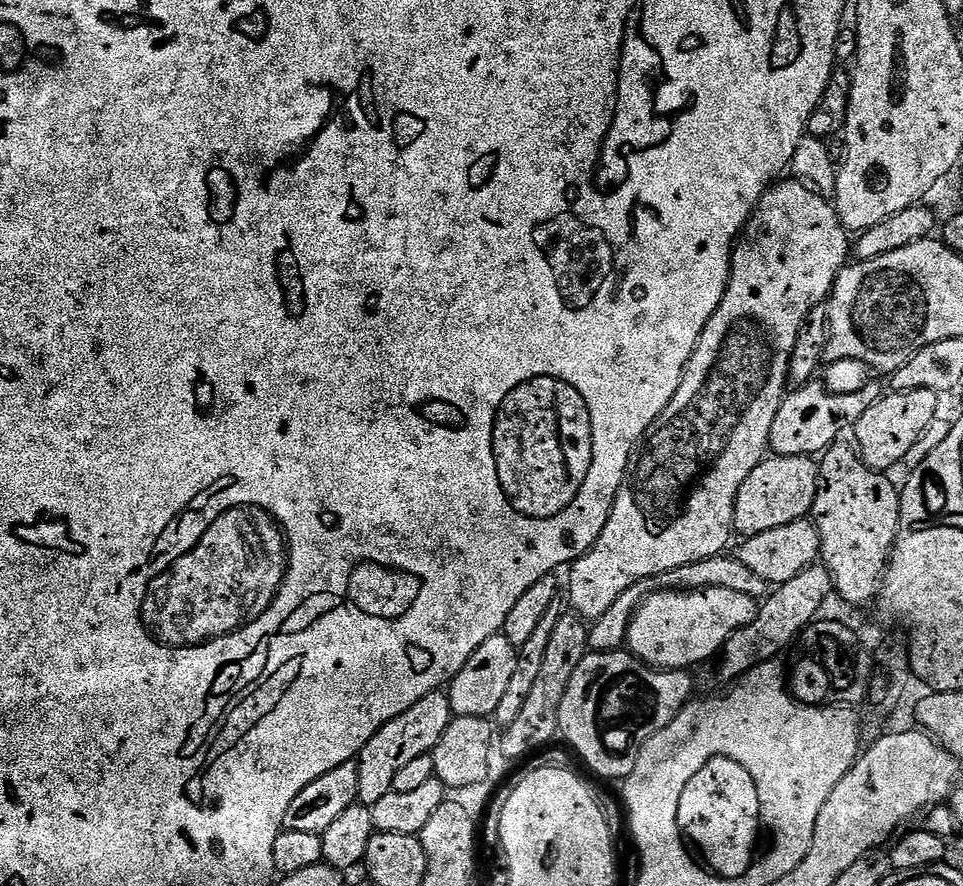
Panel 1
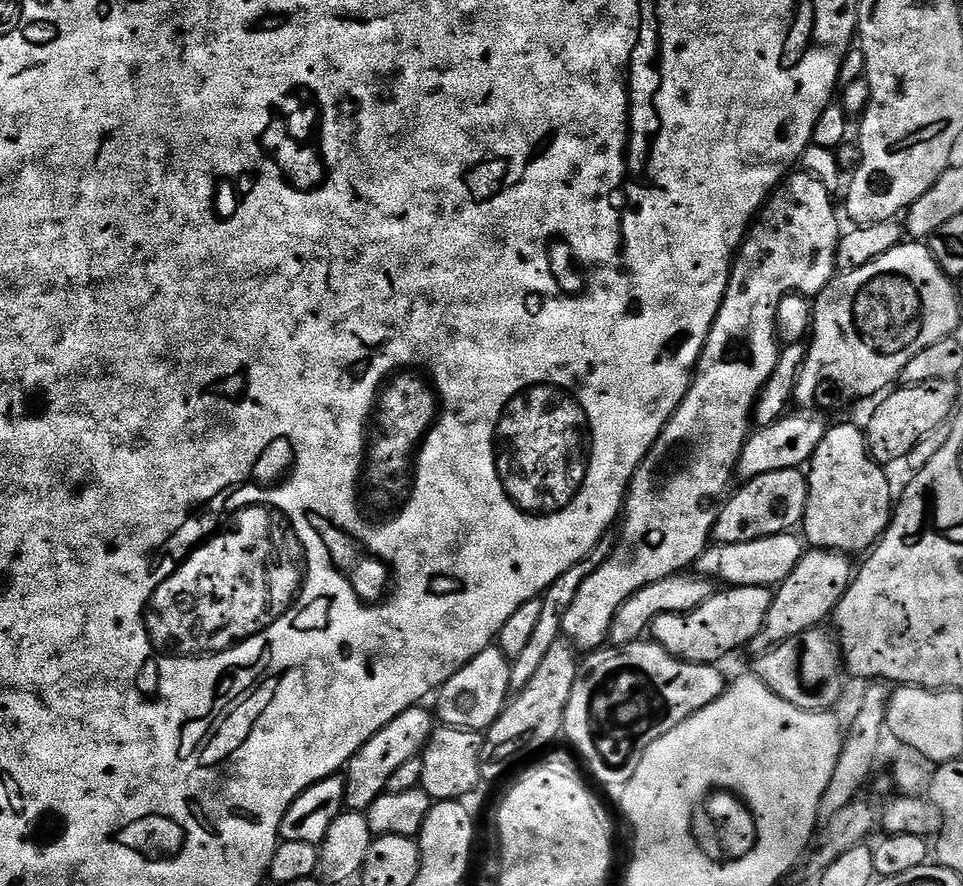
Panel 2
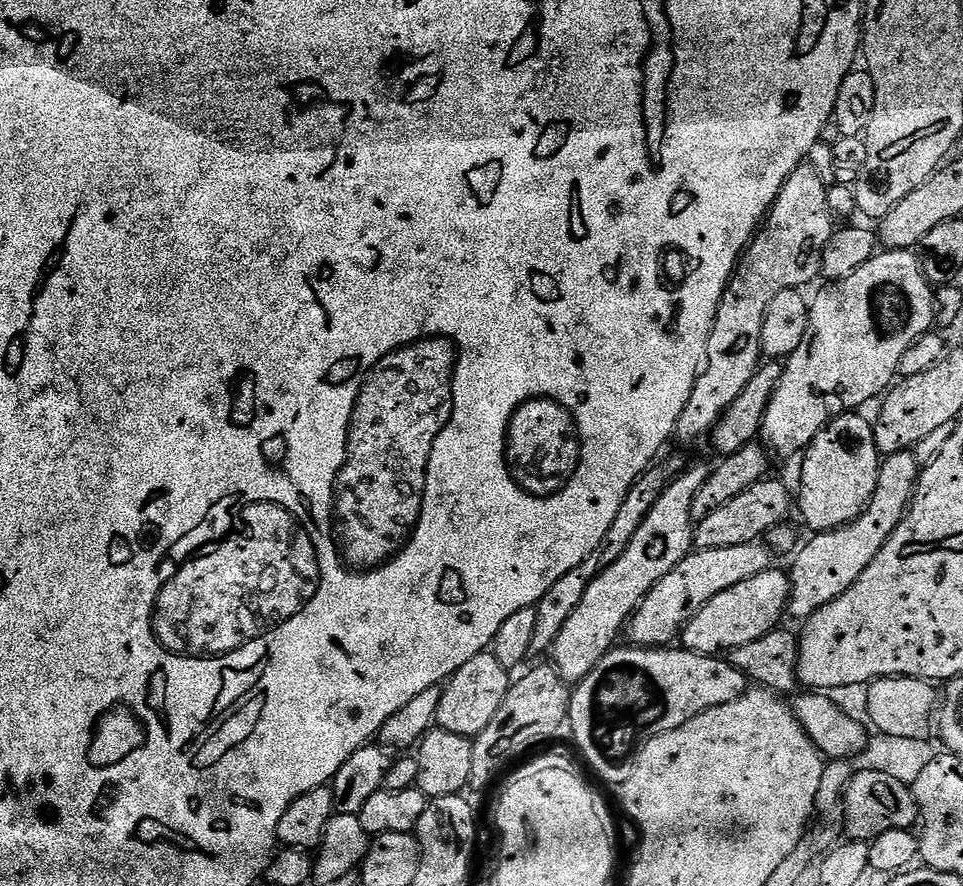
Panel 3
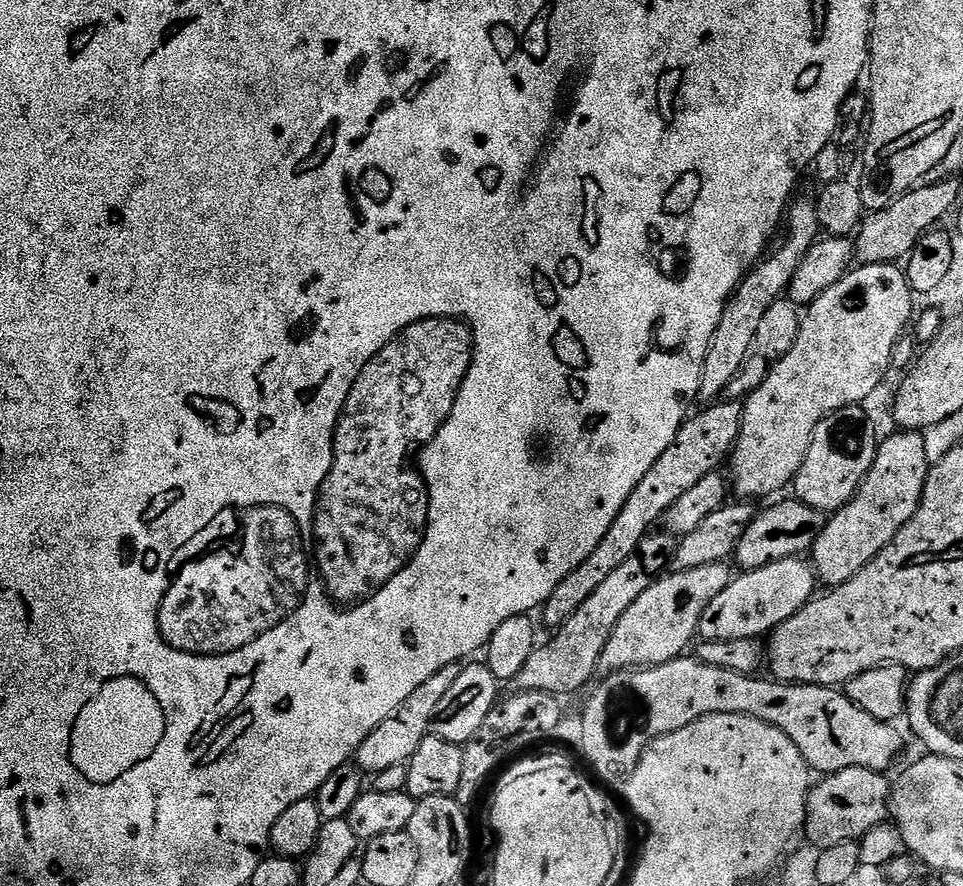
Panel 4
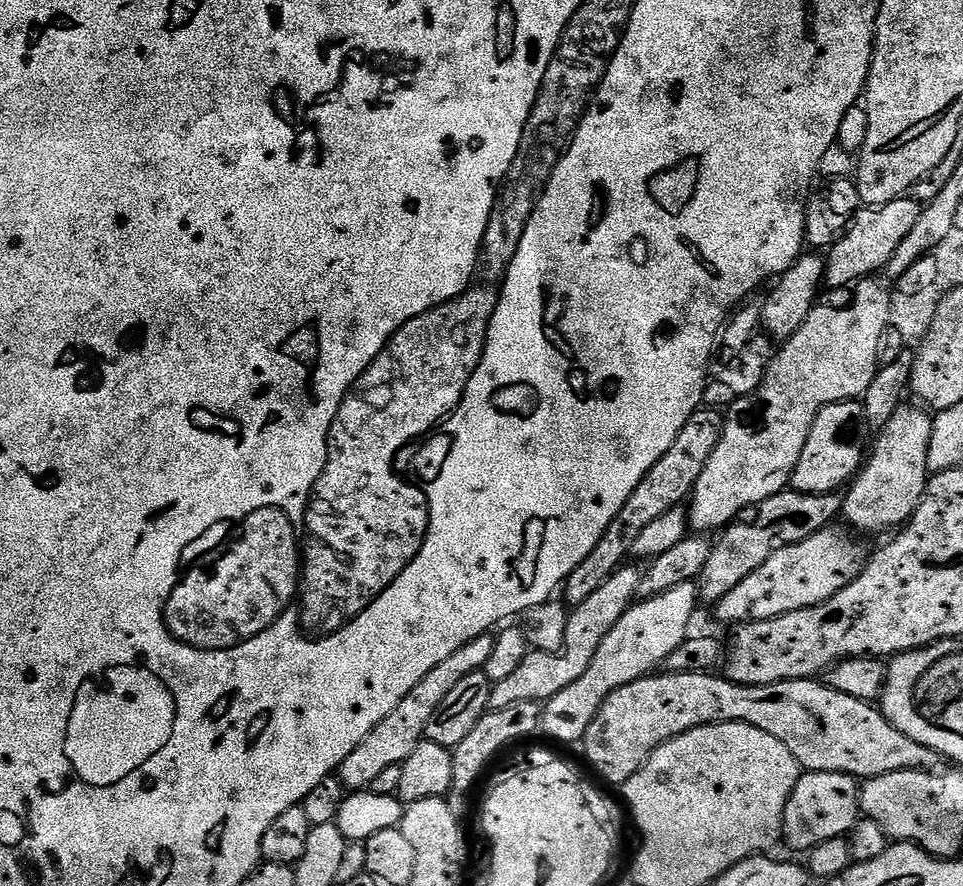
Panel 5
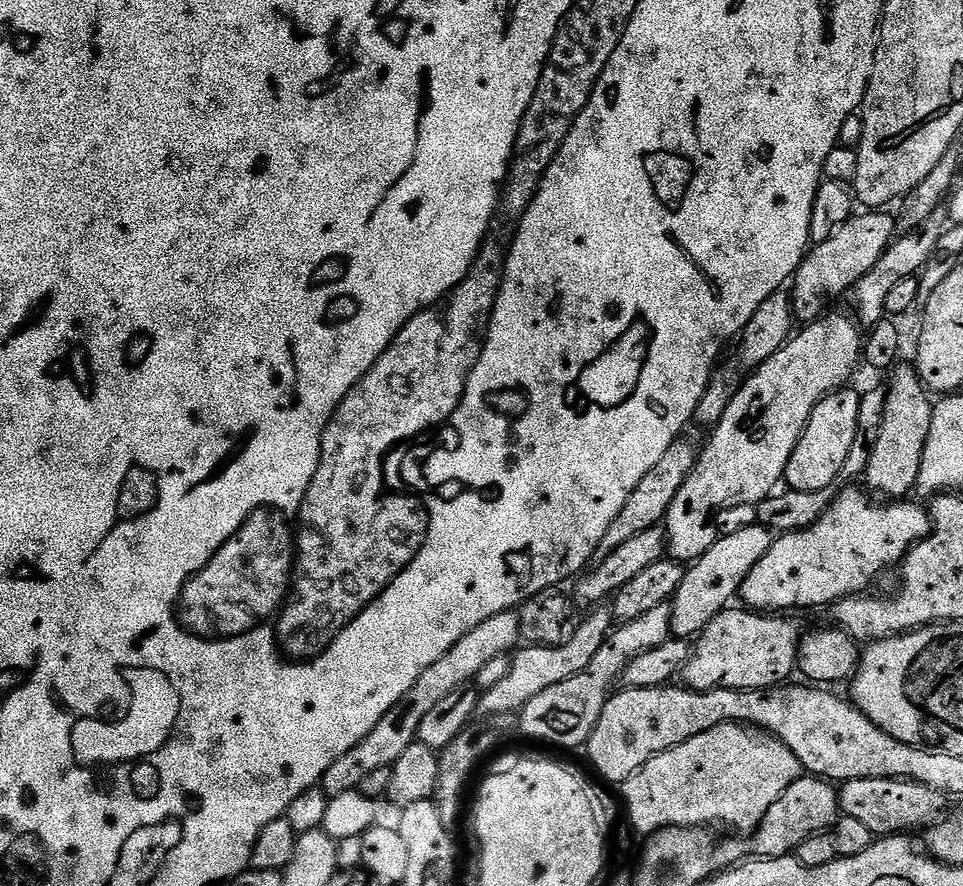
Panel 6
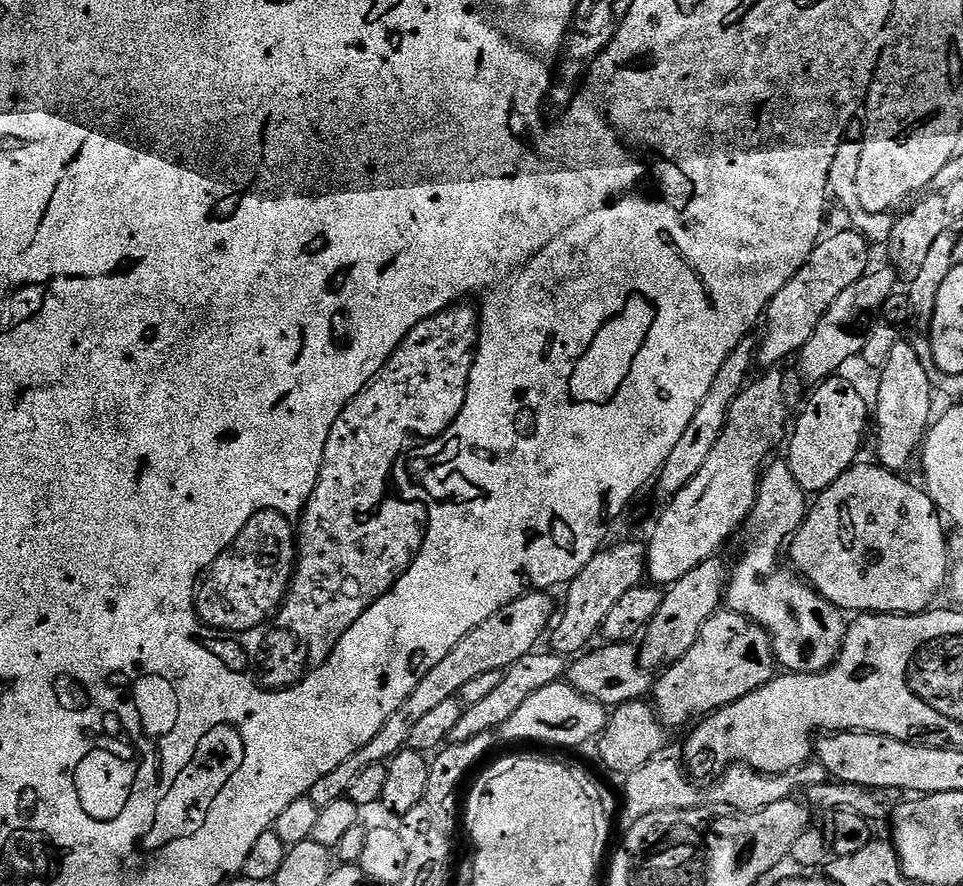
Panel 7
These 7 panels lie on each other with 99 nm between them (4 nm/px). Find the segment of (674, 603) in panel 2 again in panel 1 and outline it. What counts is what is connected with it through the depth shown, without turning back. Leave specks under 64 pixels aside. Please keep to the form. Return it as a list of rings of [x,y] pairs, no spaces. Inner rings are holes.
[[[721,554],[714,558],[706,558],[702,562],[687,564],[681,568],[646,578],[642,582],[634,582],[634,586],[630,586],[630,590],[622,590],[622,594],[618,594],[618,599],[606,609],[606,614],[602,614],[602,618],[591,621],[588,630],[589,649],[593,652],[621,651],[628,639],[628,627],[636,613],[636,607],[647,596],[653,596],[656,592],[721,588],[722,590],[734,590],[738,594],[746,594],[751,600],[757,602],[763,601],[769,595],[770,585],[762,578],[758,578],[758,574],[754,574],[754,570],[750,570],[750,566],[746,566],[746,562],[742,562],[739,555],[728,555]]]

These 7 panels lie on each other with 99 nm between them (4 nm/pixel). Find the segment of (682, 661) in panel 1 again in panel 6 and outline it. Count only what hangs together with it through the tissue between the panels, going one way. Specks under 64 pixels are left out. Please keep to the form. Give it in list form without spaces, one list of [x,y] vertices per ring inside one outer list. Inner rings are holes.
[[[856,486],[845,487],[836,495],[836,501],[816,519],[809,528],[801,532],[788,532],[779,536],[758,561],[758,566],[746,574],[738,593],[739,599],[749,609],[761,614],[780,614],[784,608],[820,608],[831,606],[847,596],[858,596],[869,591],[868,588],[887,568],[895,569],[915,544],[925,540],[930,531],[930,516],[916,504],[908,502],[880,502],[875,504],[867,491],[859,492]]]

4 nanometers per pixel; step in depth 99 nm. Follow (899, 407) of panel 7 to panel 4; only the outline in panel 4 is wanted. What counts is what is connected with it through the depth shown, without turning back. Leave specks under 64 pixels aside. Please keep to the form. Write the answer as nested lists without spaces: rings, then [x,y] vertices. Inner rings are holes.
[[[896,430],[893,433],[893,436],[888,436],[885,440],[883,437],[879,441],[874,462],[866,474],[866,478],[860,483],[860,489],[854,494],[854,498],[850,502],[846,502],[846,506],[842,506],[825,519],[823,530],[812,543],[810,563],[821,585],[835,586],[854,578],[854,574],[858,574],[858,570],[862,570],[862,566],[866,566],[879,552],[886,550],[886,546],[890,546],[890,542],[894,542],[894,538],[900,533],[902,526],[906,526],[906,522],[910,522],[910,518],[914,518],[914,514],[918,510],[924,487],[928,481],[930,467],[926,458],[924,438],[916,430]]]

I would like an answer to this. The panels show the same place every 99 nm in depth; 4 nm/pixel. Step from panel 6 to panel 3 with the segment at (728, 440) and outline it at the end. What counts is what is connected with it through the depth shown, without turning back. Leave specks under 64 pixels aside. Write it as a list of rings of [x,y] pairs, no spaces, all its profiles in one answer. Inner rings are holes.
[[[881,251],[846,278],[833,280],[823,286],[825,288],[817,294],[816,301],[811,301],[805,337],[801,345],[787,357],[784,372],[770,398],[760,427],[763,443],[780,456],[803,453],[832,417],[863,409],[860,407],[867,400],[875,396],[883,397],[897,379],[902,354],[910,350],[919,336],[929,335],[934,328],[934,288],[924,276],[924,269],[915,251]]]

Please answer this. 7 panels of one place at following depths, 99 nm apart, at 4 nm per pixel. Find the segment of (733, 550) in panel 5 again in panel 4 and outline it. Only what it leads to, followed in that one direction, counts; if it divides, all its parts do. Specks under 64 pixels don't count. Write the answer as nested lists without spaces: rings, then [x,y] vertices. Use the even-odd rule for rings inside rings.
[[[789,498],[772,504],[768,509],[757,511],[755,518],[746,526],[734,553],[735,567],[749,572],[770,562],[785,560],[791,556],[803,557],[824,528],[825,513],[814,510],[801,500]]]

